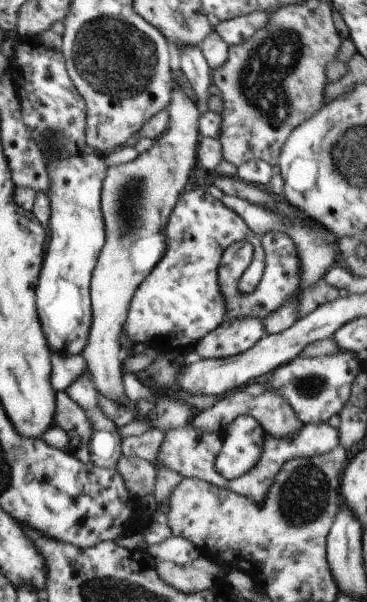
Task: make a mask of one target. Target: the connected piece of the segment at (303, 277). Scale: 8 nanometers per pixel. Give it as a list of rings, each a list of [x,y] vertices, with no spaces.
[[[224,195],[220,202],[228,208],[234,210],[244,222],[260,237],[268,232],[284,232],[292,238],[298,258],[300,258],[300,291],[318,284],[320,280],[324,279],[324,274],[330,270],[330,267],[335,262],[339,261],[339,254],[337,243],[339,238],[336,238],[332,232],[328,232],[323,226],[306,219],[299,211],[296,211],[289,205],[282,205],[280,210],[270,210],[258,204],[252,204],[248,200]]]

